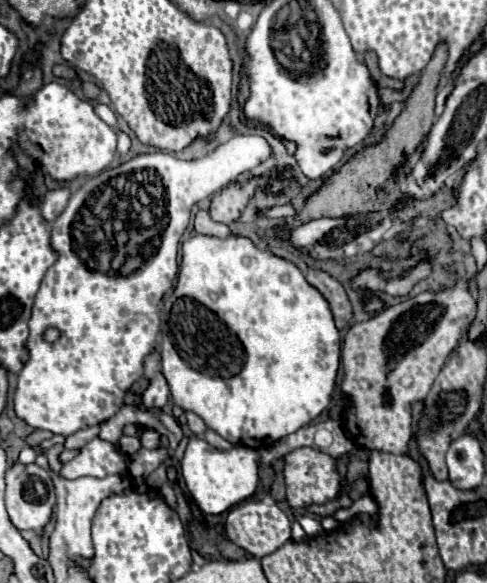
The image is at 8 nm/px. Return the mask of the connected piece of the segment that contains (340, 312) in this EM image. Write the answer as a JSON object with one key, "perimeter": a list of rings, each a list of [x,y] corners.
{"perimeter":[[[308,269],[308,283],[314,285],[326,297],[338,327],[340,329],[348,327],[352,307],[350,307],[350,299],[348,299],[344,285],[338,279],[334,279],[332,275],[328,275],[326,271],[320,271],[320,269]]]}

